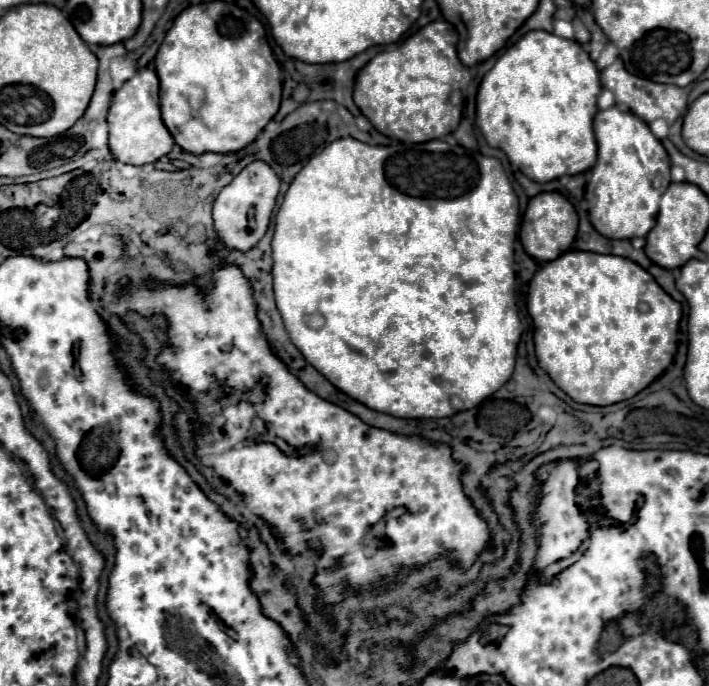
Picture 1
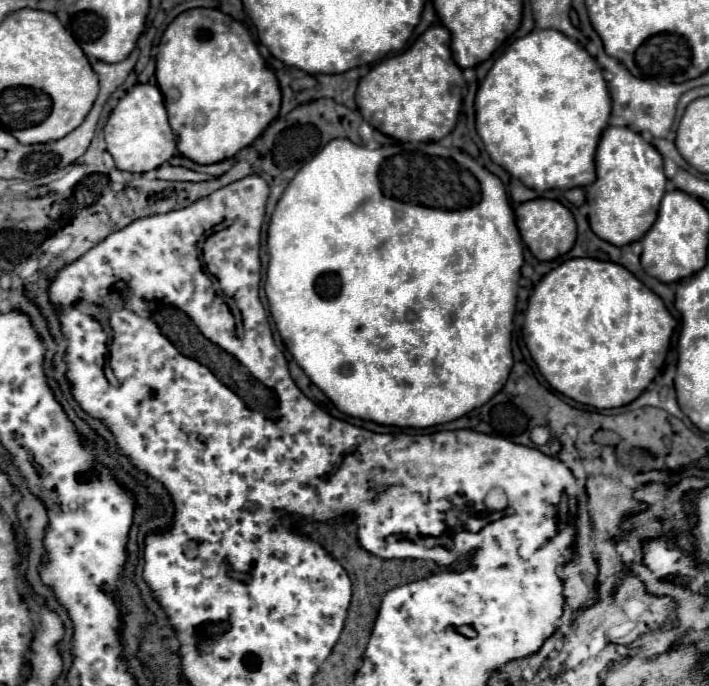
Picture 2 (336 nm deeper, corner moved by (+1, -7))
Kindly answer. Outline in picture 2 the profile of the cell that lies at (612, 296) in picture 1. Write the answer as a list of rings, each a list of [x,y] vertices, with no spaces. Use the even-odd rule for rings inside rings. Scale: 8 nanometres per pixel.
[[[582,257],[564,261],[540,279],[528,299],[522,337],[540,373],[556,391],[596,409],[612,409],[632,403],[662,371],[677,325],[662,299],[628,269],[612,261]]]

